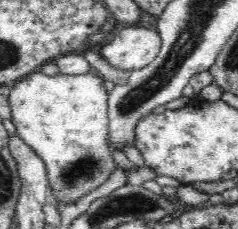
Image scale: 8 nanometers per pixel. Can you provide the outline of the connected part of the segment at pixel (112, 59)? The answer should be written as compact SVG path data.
M133 26L114 30L110 40L97 46L97 52L110 67L132 72L148 65L159 47L157 31Z

